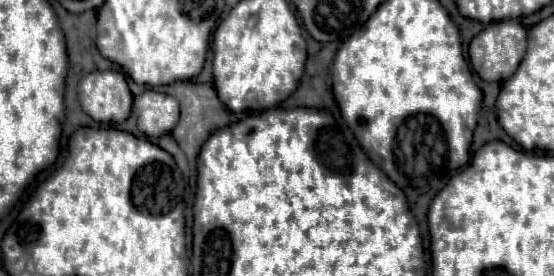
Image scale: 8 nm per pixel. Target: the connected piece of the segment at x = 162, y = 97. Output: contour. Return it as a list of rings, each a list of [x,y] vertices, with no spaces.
[[[146,90],[134,100],[134,112],[138,114],[138,130],[148,138],[158,138],[174,130],[180,118],[178,100],[156,90]]]

